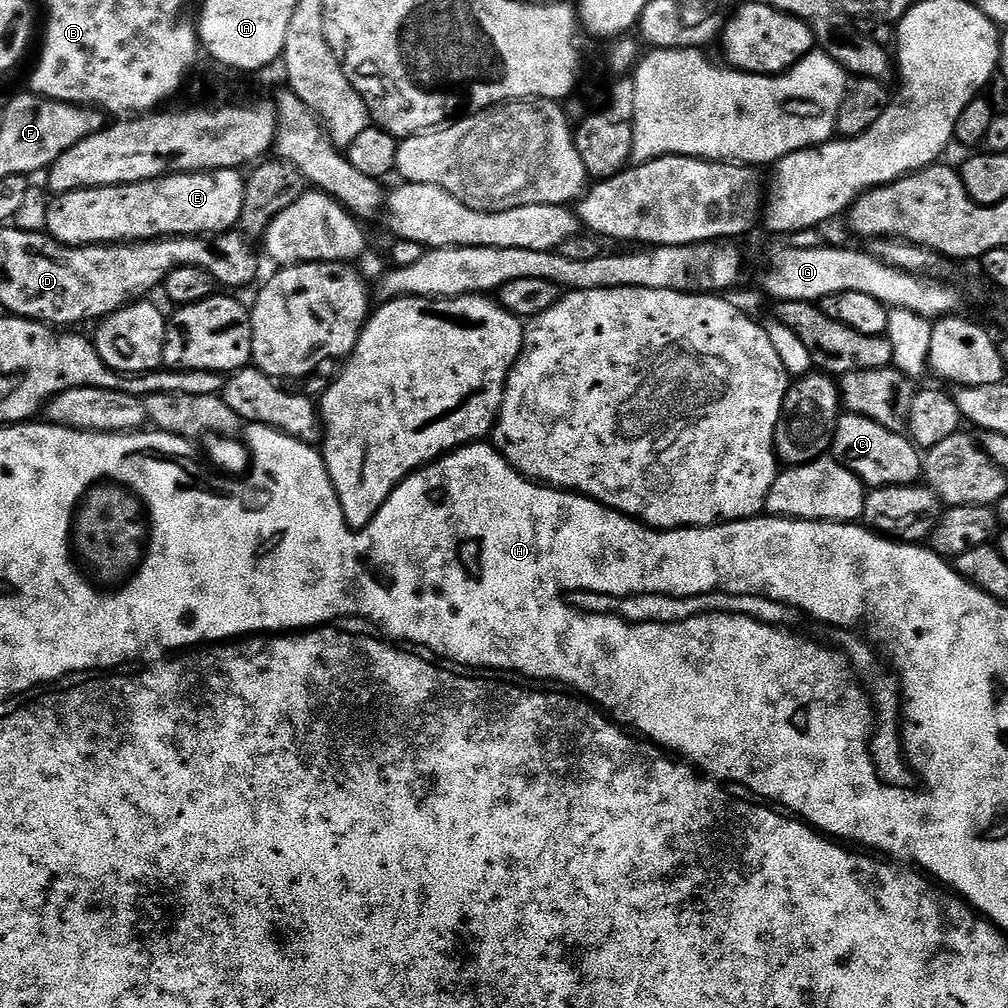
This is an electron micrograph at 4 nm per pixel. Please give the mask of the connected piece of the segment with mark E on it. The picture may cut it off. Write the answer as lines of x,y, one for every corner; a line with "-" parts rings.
223,168
217,172
169,174
137,184
115,184
105,188
79,188
73,192
61,192
50,199
50,214
46,214
46,232
58,242
75,248
87,244
122,244
170,236
202,236
227,232
240,223
245,179
243,171

